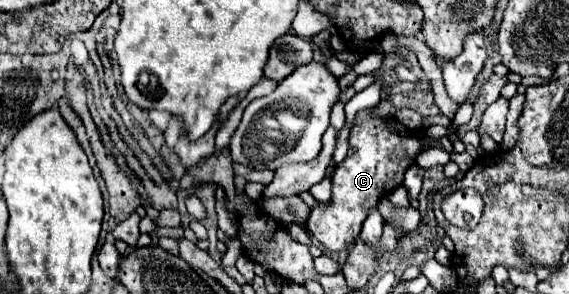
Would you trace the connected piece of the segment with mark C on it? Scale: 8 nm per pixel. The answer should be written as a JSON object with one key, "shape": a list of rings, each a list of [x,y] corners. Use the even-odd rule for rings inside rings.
{"shape":[[[369,109],[359,111],[355,117],[347,159],[337,165],[331,177],[333,197],[325,207],[313,207],[307,219],[307,229],[329,251],[349,251],[349,247],[353,247],[369,209],[373,209],[383,195],[389,195],[393,187],[403,183],[407,167],[413,163],[415,155],[423,151],[423,133],[411,131],[393,119],[395,117],[371,117]]]}

